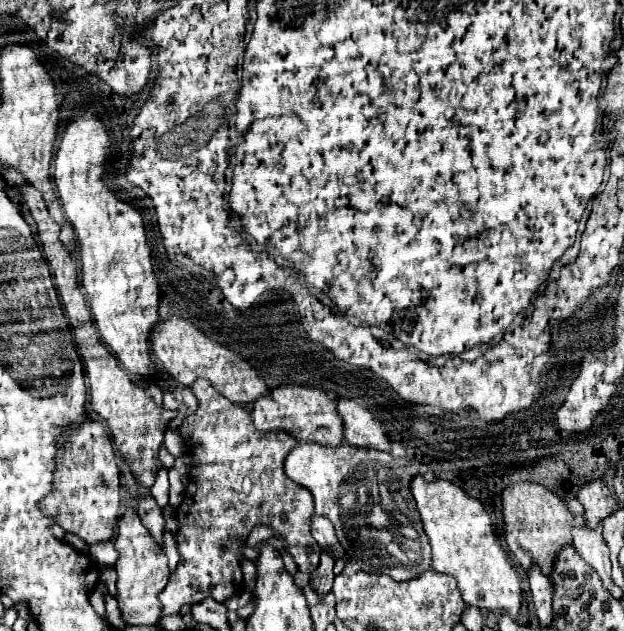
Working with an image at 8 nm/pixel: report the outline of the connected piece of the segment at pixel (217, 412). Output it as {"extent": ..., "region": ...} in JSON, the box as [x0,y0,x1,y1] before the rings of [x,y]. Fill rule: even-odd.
{"extent":[161,390,319,614],"region":[[[213,390],[213,398],[199,398],[199,410],[189,416],[179,434],[185,440],[187,452],[197,460],[197,466],[191,470],[191,482],[185,490],[187,500],[177,510],[179,520],[179,554],[183,564],[177,566],[177,572],[171,574],[169,584],[161,592],[163,614],[177,614],[183,604],[197,604],[205,598],[215,598],[217,602],[225,602],[231,598],[239,584],[243,582],[241,560],[243,554],[237,554],[255,526],[269,526],[277,536],[285,538],[285,550],[293,556],[297,568],[301,572],[311,572],[319,566],[317,542],[311,536],[311,516],[313,516],[313,496],[307,488],[293,484],[283,472],[283,462],[287,454],[297,446],[293,436],[285,436],[285,432],[257,432],[253,426],[251,414],[245,408],[235,406],[223,394]]]}

